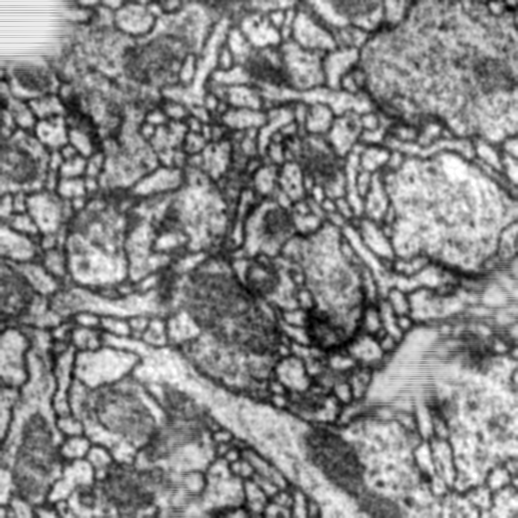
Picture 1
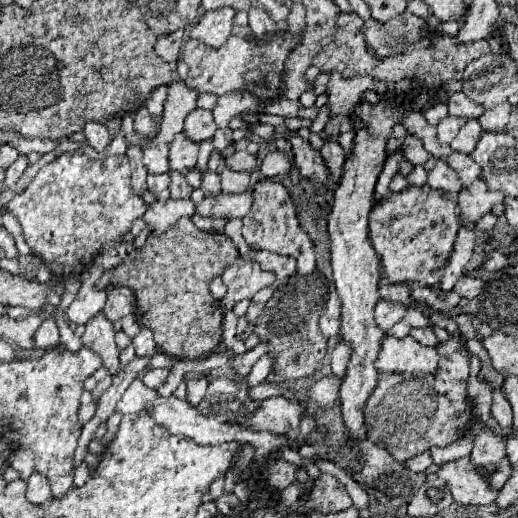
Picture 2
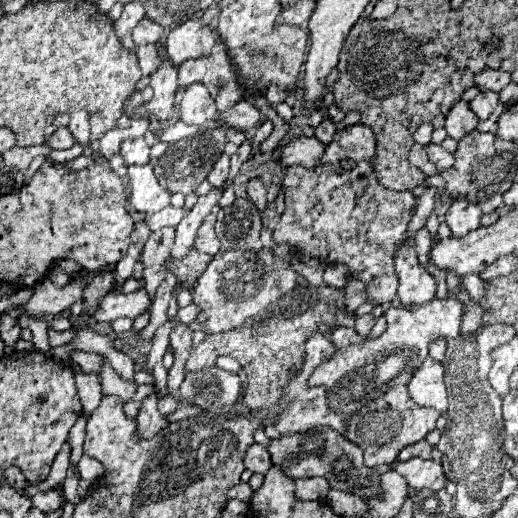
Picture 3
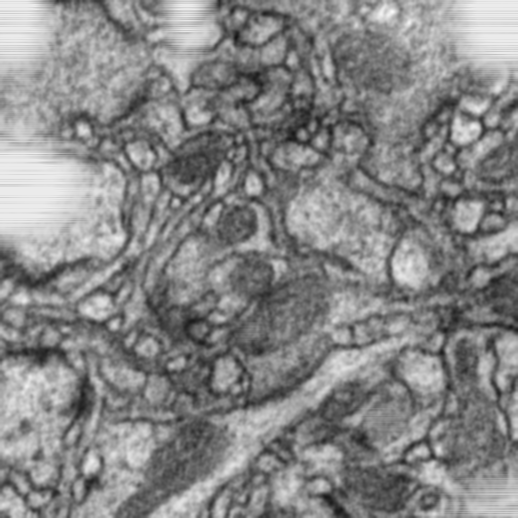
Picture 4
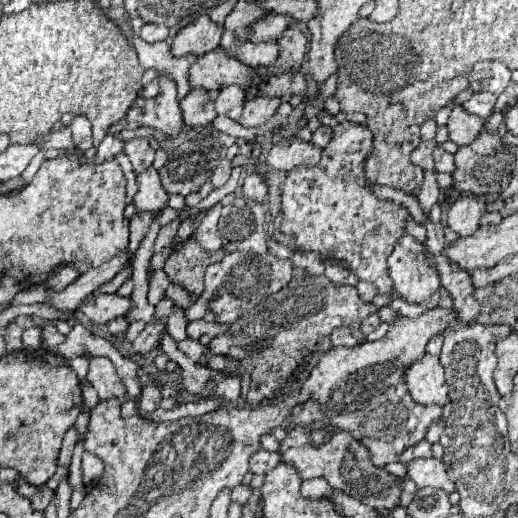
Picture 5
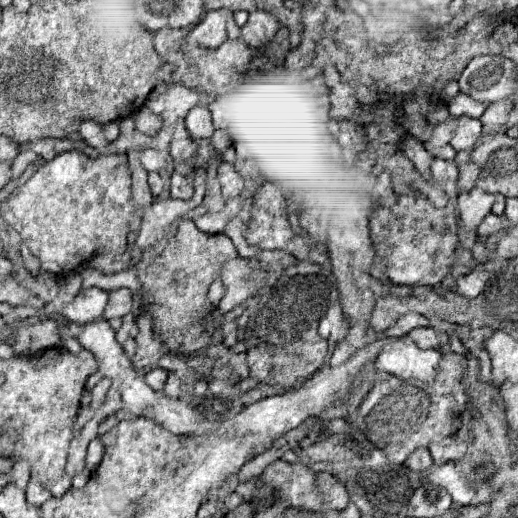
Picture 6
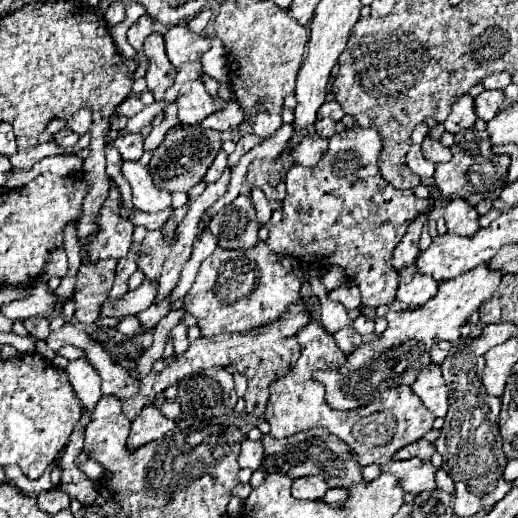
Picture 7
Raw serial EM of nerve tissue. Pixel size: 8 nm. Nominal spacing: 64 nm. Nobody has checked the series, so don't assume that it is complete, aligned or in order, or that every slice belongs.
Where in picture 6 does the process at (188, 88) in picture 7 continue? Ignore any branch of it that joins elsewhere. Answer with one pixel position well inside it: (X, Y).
(199, 123)

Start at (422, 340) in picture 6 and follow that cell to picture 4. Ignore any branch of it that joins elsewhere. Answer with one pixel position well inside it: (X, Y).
(435, 344)

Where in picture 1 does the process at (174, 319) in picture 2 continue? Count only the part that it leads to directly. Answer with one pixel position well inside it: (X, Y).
(337, 289)

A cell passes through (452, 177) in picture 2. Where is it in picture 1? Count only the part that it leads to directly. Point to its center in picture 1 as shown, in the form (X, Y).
(74, 168)

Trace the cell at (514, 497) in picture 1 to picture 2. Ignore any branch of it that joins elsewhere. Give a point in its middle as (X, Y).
(13, 504)

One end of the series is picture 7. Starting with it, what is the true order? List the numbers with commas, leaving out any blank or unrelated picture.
7, 3, 5, 4, 1, 6, 2

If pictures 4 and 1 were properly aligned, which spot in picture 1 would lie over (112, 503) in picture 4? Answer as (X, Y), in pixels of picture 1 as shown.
(405, 503)

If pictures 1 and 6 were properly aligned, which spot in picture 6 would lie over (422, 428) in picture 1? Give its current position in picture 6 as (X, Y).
(95, 428)

